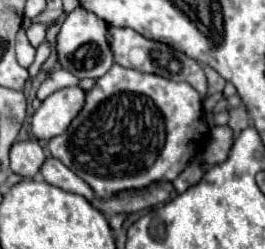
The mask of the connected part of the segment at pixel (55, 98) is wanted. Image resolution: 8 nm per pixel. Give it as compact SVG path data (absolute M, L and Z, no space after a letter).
M64 87L46 97L40 109L34 113L30 127L36 139L52 139L62 135L72 119L82 111L86 103L86 91L82 87Z

